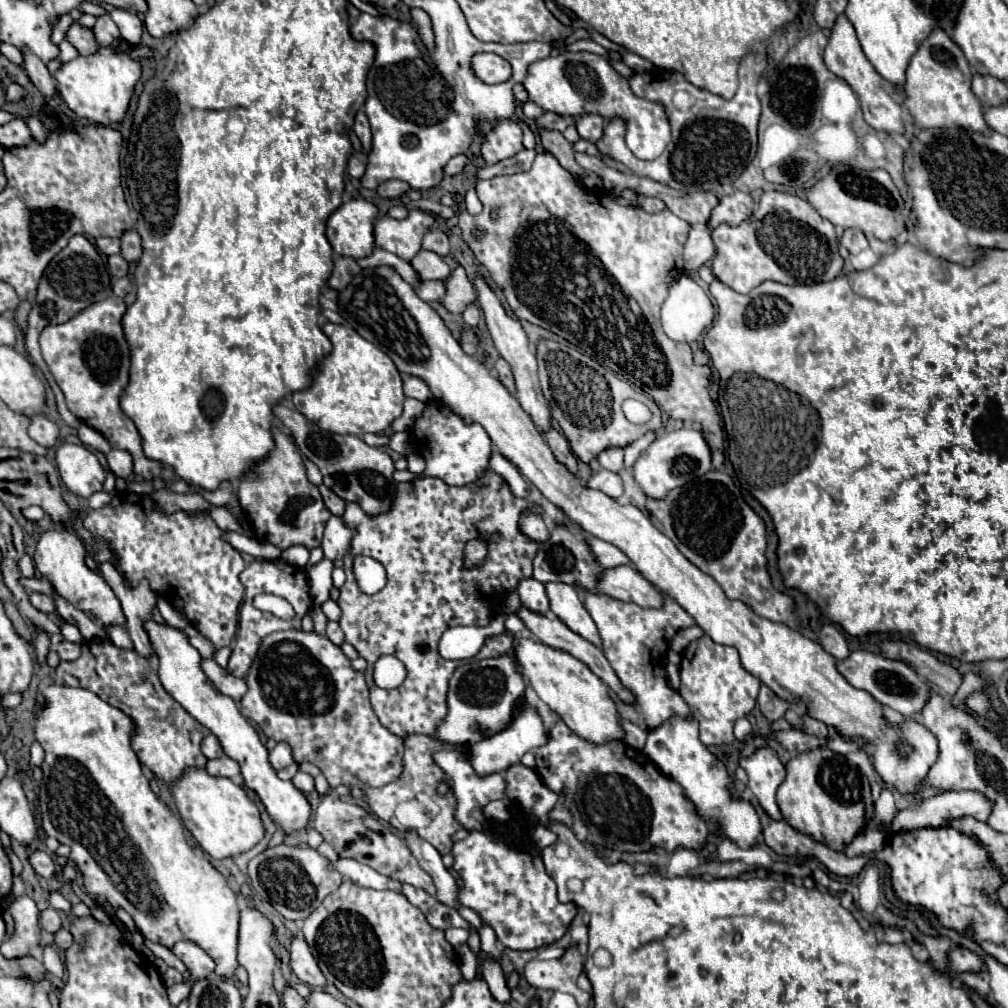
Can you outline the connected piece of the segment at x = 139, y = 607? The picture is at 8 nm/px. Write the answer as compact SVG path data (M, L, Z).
M98 563L106 583L112 587L112 591L116 593L116 597L122 603L124 615L128 619L126 627L128 627L128 635L134 643L134 649L140 657L150 657L152 645L148 643L148 635L144 631L144 619L152 617L152 607L156 605L158 595L150 589L150 583L144 579L140 581L132 591L128 591L124 587L124 583L120 583L120 575L116 575L116 571L112 571L112 567L104 567L104 563Z

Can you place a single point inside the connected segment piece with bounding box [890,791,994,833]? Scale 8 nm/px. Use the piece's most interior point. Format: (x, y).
(934, 812)

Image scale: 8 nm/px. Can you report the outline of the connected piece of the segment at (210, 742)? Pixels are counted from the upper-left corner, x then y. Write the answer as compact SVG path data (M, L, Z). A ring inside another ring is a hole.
M208 735L204 741L202 741L202 753L206 755L206 759L216 759L216 757L222 757L222 747L220 747L220 741L214 737L214 735Z

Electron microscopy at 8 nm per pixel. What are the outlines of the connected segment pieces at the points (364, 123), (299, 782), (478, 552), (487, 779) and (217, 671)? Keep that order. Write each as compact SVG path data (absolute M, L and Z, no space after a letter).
M358 109L358 113L354 115L354 125L352 125L354 133L358 135L358 139L362 141L362 147L364 151L368 153L370 151L370 143L372 143L372 133L370 133L370 123L368 123L368 117L362 109Z
M298 771L298 773L294 775L292 783L294 783L294 785L296 785L304 795L308 795L308 793L312 793L312 791L314 791L314 777L312 777L312 775L308 775L308 773Z
M474 539L466 545L466 567L474 567L480 565L484 561L486 555L486 547L488 543L484 543L482 539Z
M440 751L440 753L434 755L434 759L446 771L446 775L452 779L452 791L454 791L456 801L458 801L456 819L468 831L482 831L482 829L486 829L488 823L486 823L486 819L482 815L482 809L484 809L486 803L504 797L504 777L502 777L502 773L478 775L474 771L474 767L470 765L470 761L466 759L466 755L464 753L458 753L458 751Z
M202 659L202 669L208 675L208 679L216 685L216 689L228 697L232 697L236 703L246 693L246 681L230 675L226 669L222 669L214 659Z

